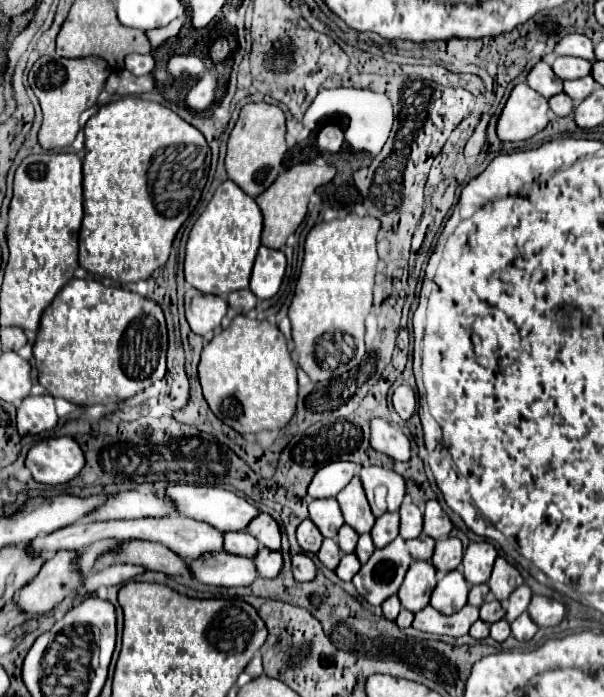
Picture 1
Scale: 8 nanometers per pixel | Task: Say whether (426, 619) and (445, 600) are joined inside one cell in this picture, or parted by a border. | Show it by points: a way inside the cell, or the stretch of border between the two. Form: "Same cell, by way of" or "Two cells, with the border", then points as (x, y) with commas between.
Two cells, with the border (429, 604), (432, 607), (434, 607), (436, 611), (439, 611), (444, 615), (453, 615), (454, 613), (460, 611), (460, 609), (463, 609), (467, 604)

